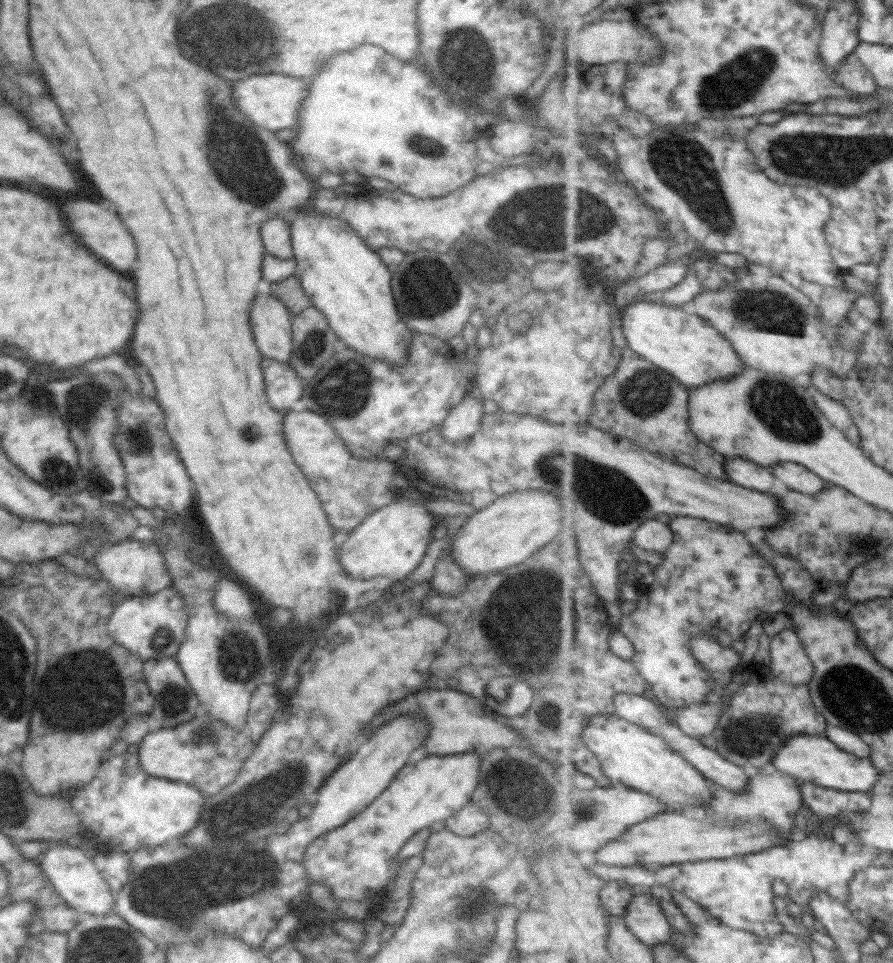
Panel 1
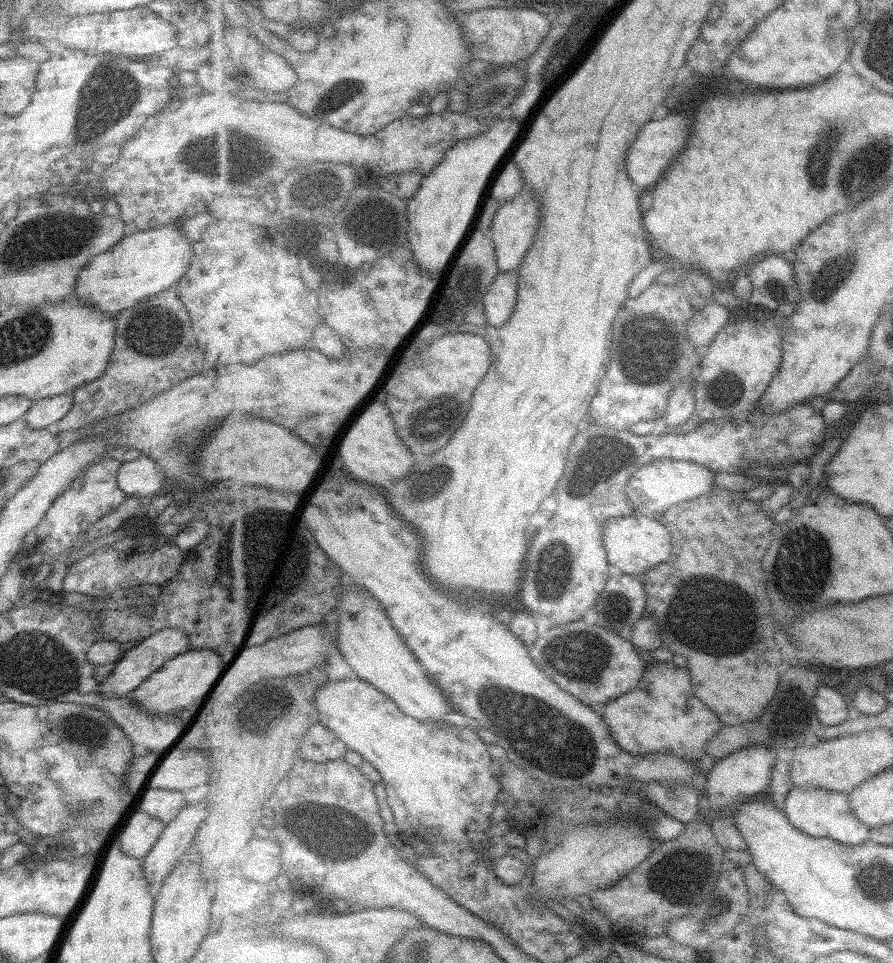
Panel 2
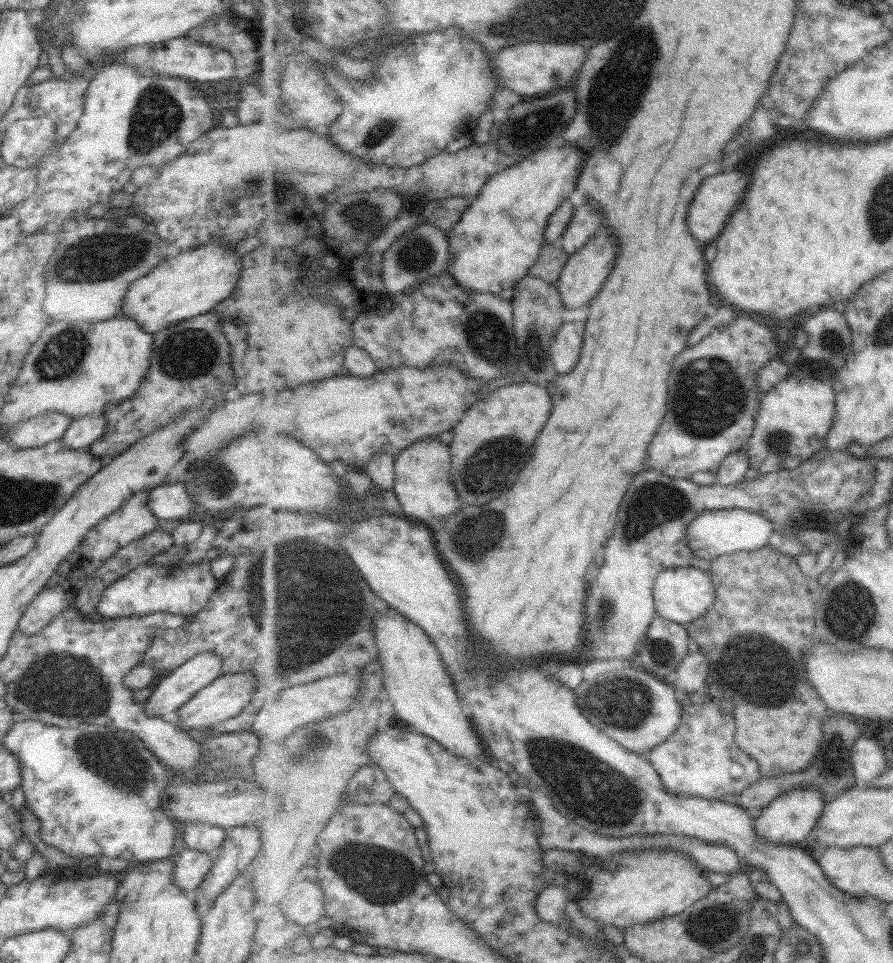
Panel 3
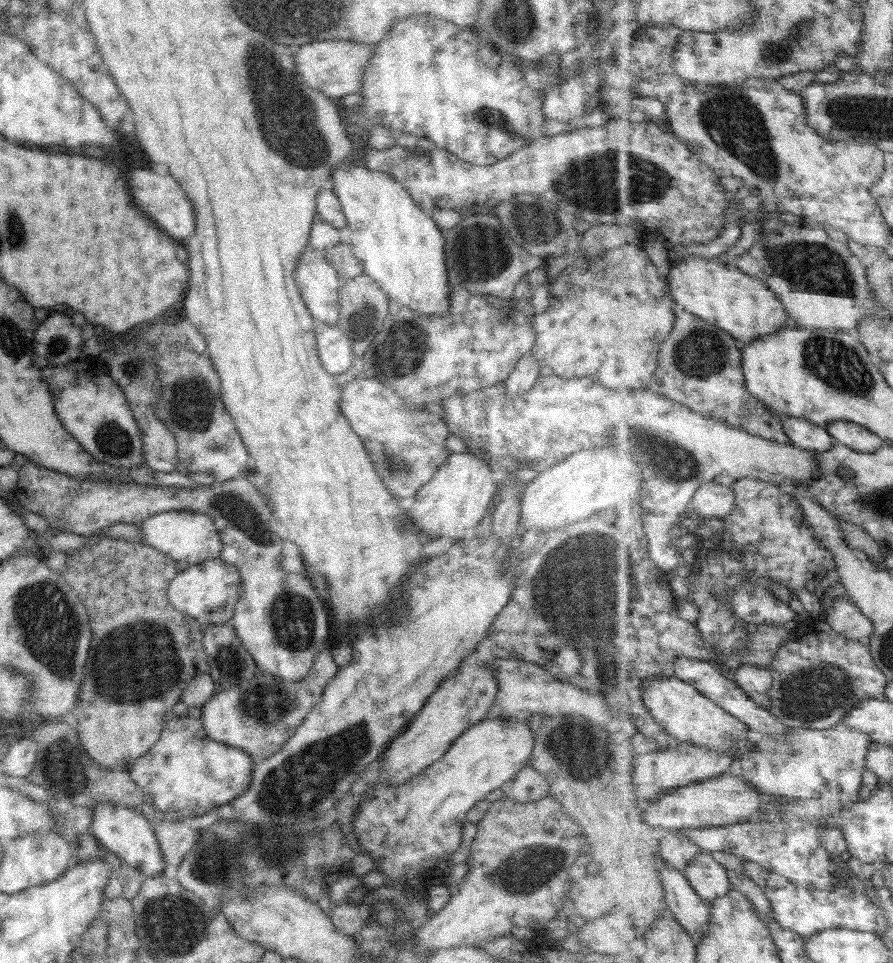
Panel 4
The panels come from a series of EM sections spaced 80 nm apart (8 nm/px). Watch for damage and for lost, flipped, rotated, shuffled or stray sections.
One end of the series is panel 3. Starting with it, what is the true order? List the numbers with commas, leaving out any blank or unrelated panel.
3, 2, 4, 1

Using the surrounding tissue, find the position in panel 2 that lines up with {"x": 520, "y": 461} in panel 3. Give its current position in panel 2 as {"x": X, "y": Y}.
{"x": 462, "y": 414}

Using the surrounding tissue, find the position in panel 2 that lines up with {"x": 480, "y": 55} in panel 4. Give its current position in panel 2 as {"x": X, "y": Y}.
{"x": 360, "y": 22}

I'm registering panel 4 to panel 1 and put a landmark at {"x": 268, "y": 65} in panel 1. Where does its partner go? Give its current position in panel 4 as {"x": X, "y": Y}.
{"x": 319, "y": 31}

